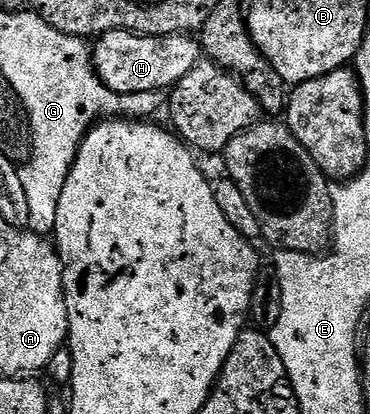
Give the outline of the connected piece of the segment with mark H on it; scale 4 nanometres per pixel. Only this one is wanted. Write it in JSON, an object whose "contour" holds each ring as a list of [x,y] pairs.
{"contour":[[[115,29],[99,34],[95,44],[91,46],[92,67],[103,85],[115,93],[160,93],[171,90],[202,60],[199,40],[187,33],[147,37],[141,33],[131,33],[129,29]]]}

